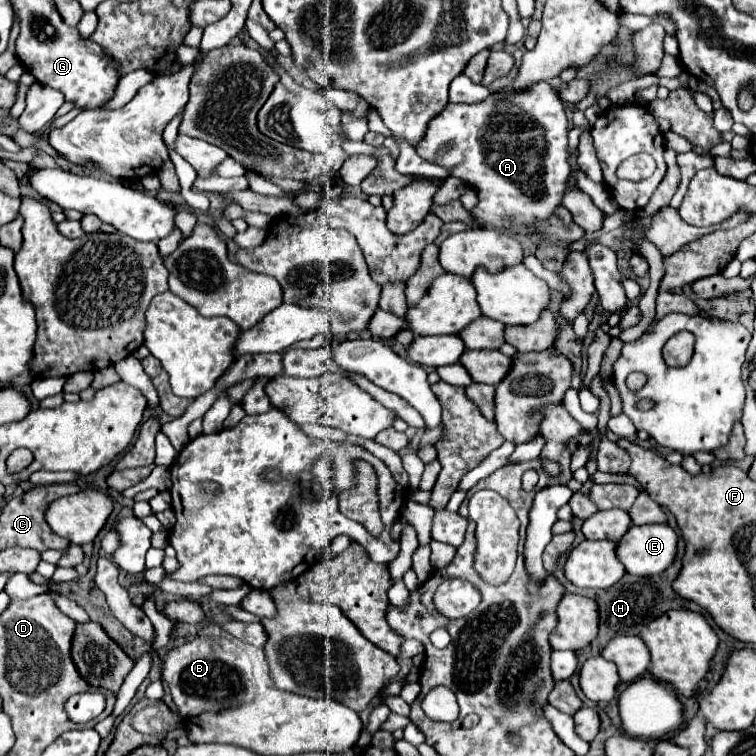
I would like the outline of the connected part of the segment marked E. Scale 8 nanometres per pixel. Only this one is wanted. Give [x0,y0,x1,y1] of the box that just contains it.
[618,524,678,576]

